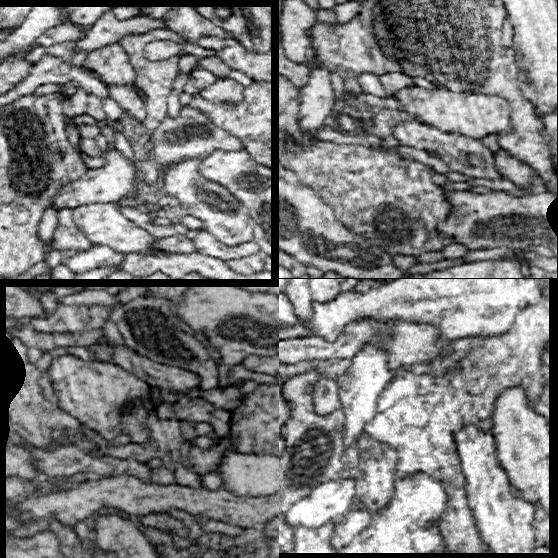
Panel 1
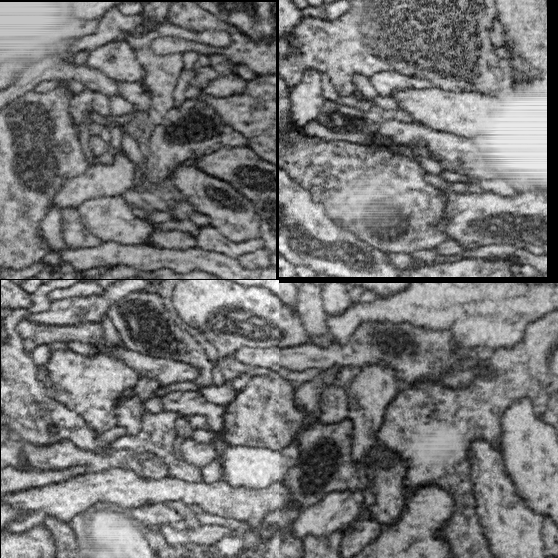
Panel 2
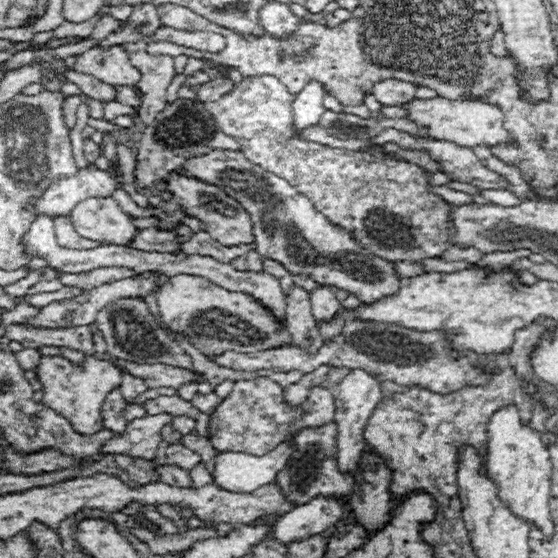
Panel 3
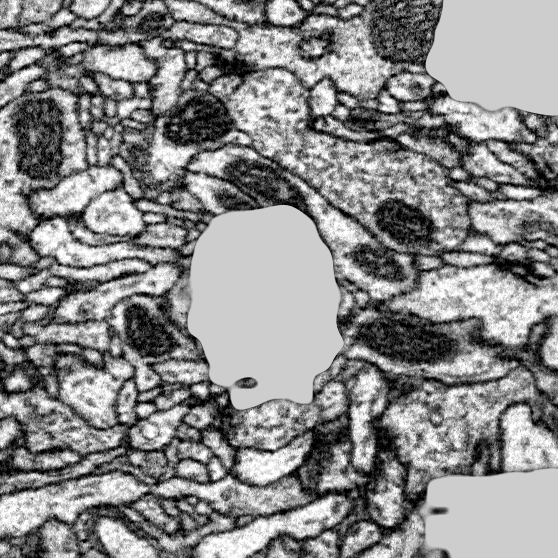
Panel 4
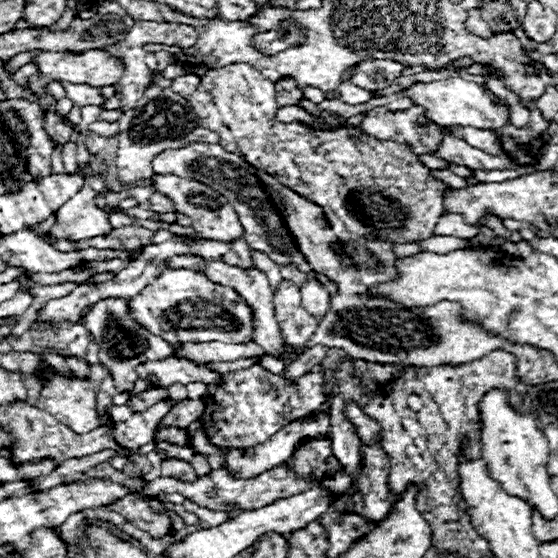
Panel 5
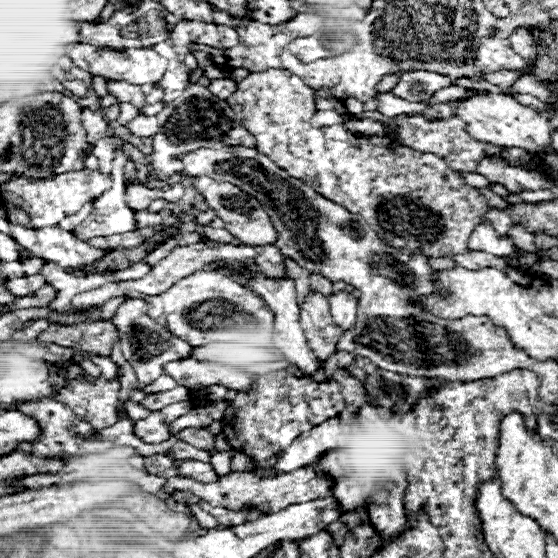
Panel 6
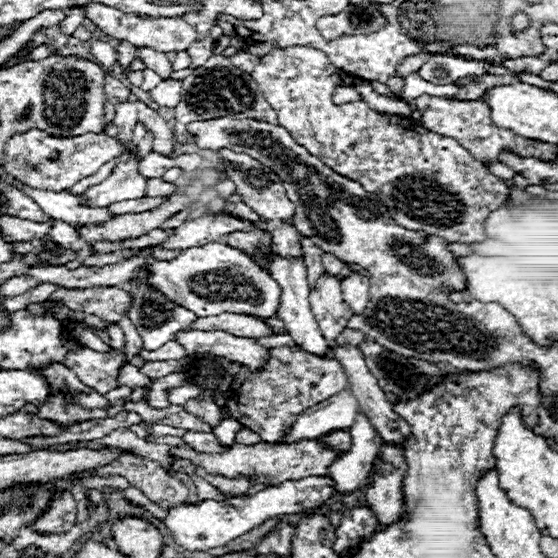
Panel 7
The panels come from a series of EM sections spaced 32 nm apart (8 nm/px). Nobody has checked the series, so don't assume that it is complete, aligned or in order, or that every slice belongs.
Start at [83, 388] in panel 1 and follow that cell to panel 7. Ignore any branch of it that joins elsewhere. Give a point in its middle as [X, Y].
[100, 371]

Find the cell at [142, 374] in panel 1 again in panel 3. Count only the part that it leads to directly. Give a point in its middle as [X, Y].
[159, 376]

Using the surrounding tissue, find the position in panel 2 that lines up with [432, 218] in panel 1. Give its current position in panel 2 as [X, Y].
[421, 216]

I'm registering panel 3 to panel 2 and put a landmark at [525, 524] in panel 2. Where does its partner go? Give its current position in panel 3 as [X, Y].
[511, 528]

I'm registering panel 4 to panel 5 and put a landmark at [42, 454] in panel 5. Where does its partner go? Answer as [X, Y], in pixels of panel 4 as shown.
[60, 447]

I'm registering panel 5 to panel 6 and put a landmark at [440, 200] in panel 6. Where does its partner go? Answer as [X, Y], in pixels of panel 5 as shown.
[408, 186]

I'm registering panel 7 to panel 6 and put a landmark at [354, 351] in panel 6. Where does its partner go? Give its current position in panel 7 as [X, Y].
[361, 331]

